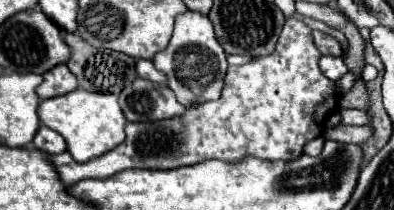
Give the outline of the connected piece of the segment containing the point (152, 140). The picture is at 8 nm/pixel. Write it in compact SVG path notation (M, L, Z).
M288 19L280 37L278 37L278 43L276 43L276 51L272 55L266 55L266 57L258 57L254 59L252 63L248 65L242 65L242 67L228 67L228 73L226 73L226 81L224 81L224 89L222 89L222 97L218 101L206 101L202 105L196 105L196 109L186 109L186 113L182 117L174 117L174 119L166 119L166 121L156 121L156 123L126 123L126 139L122 145L118 145L116 149L100 155L98 159L90 159L86 163L78 163L70 157L70 153L60 153L60 155L48 155L48 161L54 165L56 173L58 173L58 179L64 183L64 185L74 185L82 179L108 179L124 169L176 169L176 167L184 167L184 165L196 165L196 163L202 163L202 161L208 161L208 159L220 159L220 161L226 161L226 163L238 163L242 161L244 157L252 155L252 157L260 157L260 159L266 159L266 161L292 161L296 157L302 155L302 147L316 139L320 133L322 133L322 125L326 121L326 117L330 115L330 111L336 109L338 105L338 91L334 87L334 83L330 83L330 79L326 79L322 75L322 71L318 69L318 59L322 55L318 53L312 37L310 37L310 27L304 25L302 21L298 19Z

